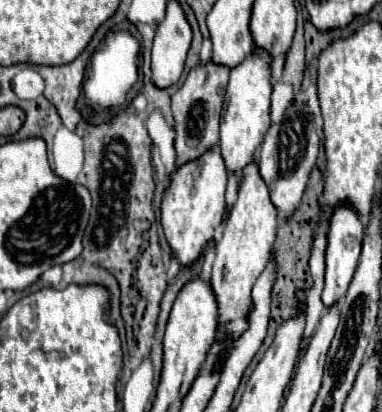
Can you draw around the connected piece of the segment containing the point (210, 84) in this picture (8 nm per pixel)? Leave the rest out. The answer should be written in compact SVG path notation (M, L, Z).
M213 59L207 63L197 63L181 89L171 95L171 109L175 117L175 149L177 149L177 165L197 159L203 155L209 147L219 145L219 117L221 117L221 107L223 107L223 97L229 81L229 67L219 65Z

